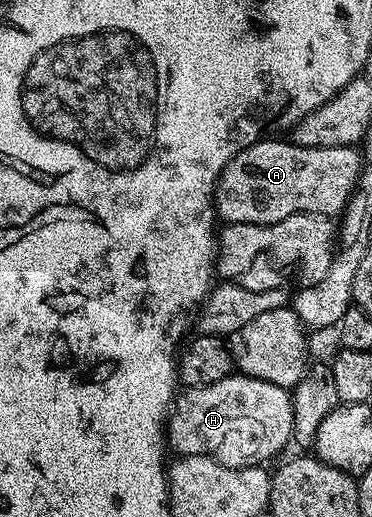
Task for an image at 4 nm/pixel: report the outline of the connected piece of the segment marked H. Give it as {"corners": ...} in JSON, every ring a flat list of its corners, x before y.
{"corners":[[234,372,229,377,223,380,217,380,215,384,207,384,206,386,191,386,182,389,176,395,175,401,169,412,169,420,167,423,167,442,170,447,173,446,178,451,178,455,184,456,187,454,194,454,195,456,207,456,213,458,219,464,230,466,238,470,244,466,260,466,268,463,268,458,273,458,285,445,290,445,293,436,293,395,288,389,279,384,267,384,267,380,259,380,258,378,248,378,246,374]]}

